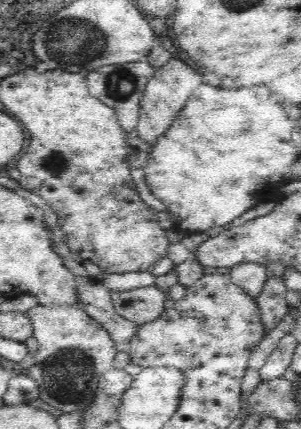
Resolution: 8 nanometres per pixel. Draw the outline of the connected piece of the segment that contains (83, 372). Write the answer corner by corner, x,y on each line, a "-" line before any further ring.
81,303
66,308
65,306
35,306
25,312
33,324
38,348
35,354
35,364
29,368
28,374
39,383
40,399
64,413
82,412
93,405
99,378
106,371
113,369
113,359
118,352
111,334
95,321

